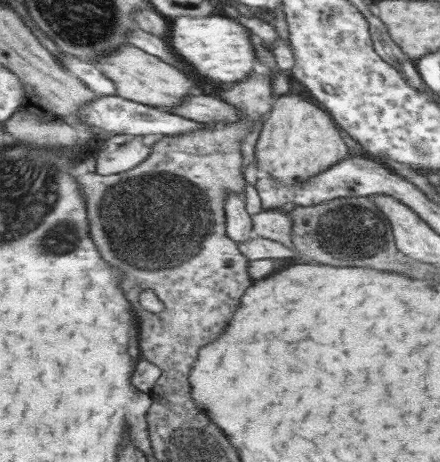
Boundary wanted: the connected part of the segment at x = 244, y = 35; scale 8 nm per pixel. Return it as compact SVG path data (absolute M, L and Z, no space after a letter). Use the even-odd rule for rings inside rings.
M225 16L209 18L177 18L171 36L173 48L195 68L197 74L213 82L245 80L255 66L255 48L249 40L249 30Z

